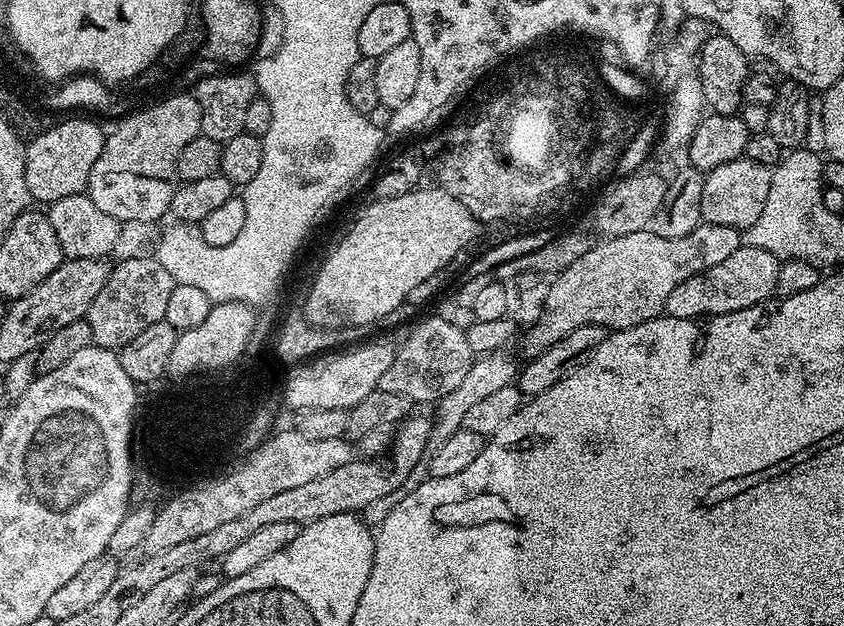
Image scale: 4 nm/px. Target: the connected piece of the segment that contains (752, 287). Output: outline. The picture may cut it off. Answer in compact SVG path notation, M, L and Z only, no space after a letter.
M742 246L734 250L734 254L729 254L723 262L718 262L718 266L710 266L710 270L686 278L686 282L678 282L678 286L674 286L674 291L670 293L670 298L666 298L664 312L674 318L699 321L701 318L758 306L776 296L781 263L782 260L769 250Z

